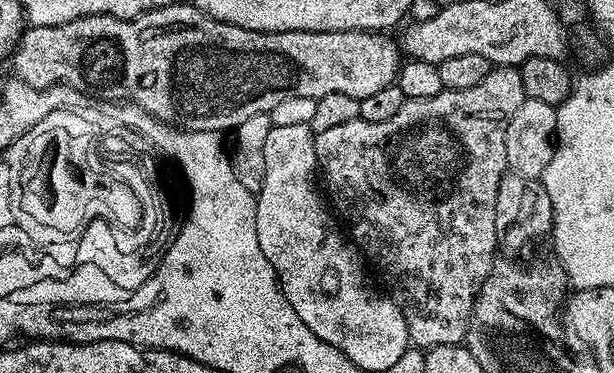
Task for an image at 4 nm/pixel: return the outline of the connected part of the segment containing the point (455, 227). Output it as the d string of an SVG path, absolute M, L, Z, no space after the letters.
M498 65L488 73L488 77L484 77L484 81L480 81L480 85L472 85L472 89L456 89L455 91L444 89L440 93L436 93L436 97L406 98L404 105L400 105L398 112L393 117L388 117L388 121L372 124L362 118L356 118L348 121L348 125L335 125L333 129L324 129L314 136L314 148L320 175L324 180L325 194L340 219L340 214L342 214L341 222L344 227L344 222L346 222L345 230L354 246L369 262L371 259L378 266L379 273L386 275L387 281L395 287L392 298L404 313L410 330L410 341L415 348L429 349L444 345L456 347L466 338L470 316L474 313L474 298L477 297L478 289L483 281L493 271L496 262L494 250L499 250L500 247L496 227L496 199L502 176L508 171L506 166L508 121L526 99L521 70L514 65Z

